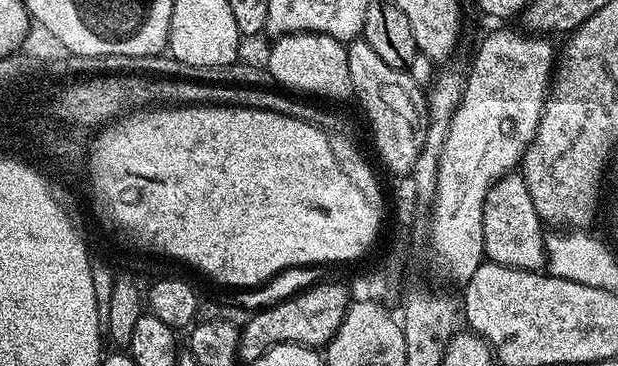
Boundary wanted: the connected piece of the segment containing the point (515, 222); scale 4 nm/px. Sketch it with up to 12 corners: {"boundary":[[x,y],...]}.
{"boundary":[[522,175],[483,203],[483,256],[538,272],[545,225]]}

